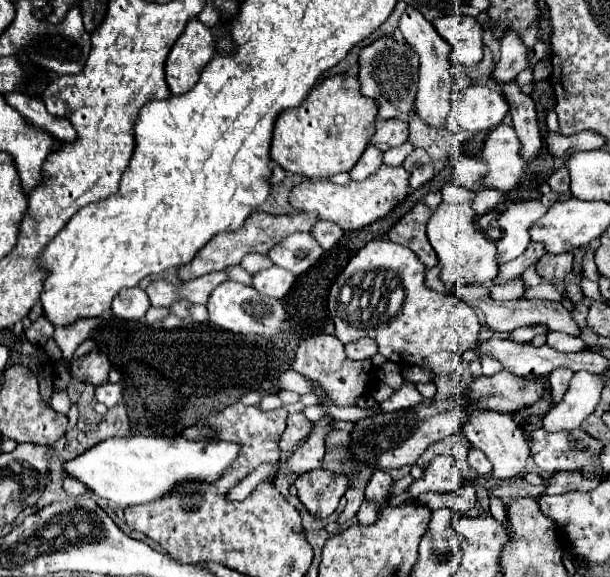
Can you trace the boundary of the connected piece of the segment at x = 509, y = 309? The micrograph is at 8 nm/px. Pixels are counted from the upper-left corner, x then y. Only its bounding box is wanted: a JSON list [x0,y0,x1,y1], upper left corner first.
[454,287,580,337]

